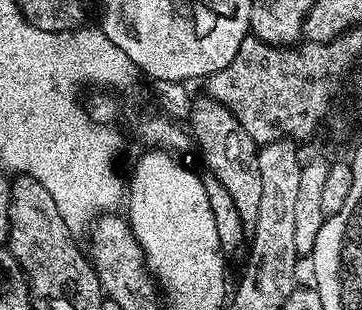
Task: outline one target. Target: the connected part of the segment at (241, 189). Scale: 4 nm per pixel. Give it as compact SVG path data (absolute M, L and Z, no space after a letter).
M201 94L197 101L192 101L189 112L188 131L195 141L196 147L201 147L201 152L205 155L205 164L208 171L218 182L235 198L235 210L239 210L239 218L243 220L246 233L253 233L255 230L255 218L259 218L259 197L263 194L263 181L259 175L259 158L257 153L259 145L247 130L243 130L243 125L235 114L223 102L215 102L207 94Z

